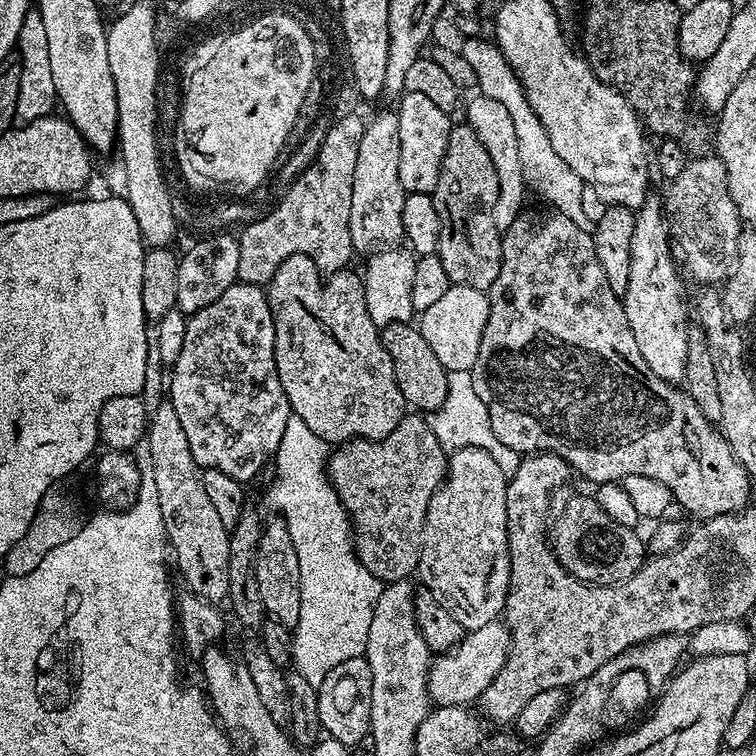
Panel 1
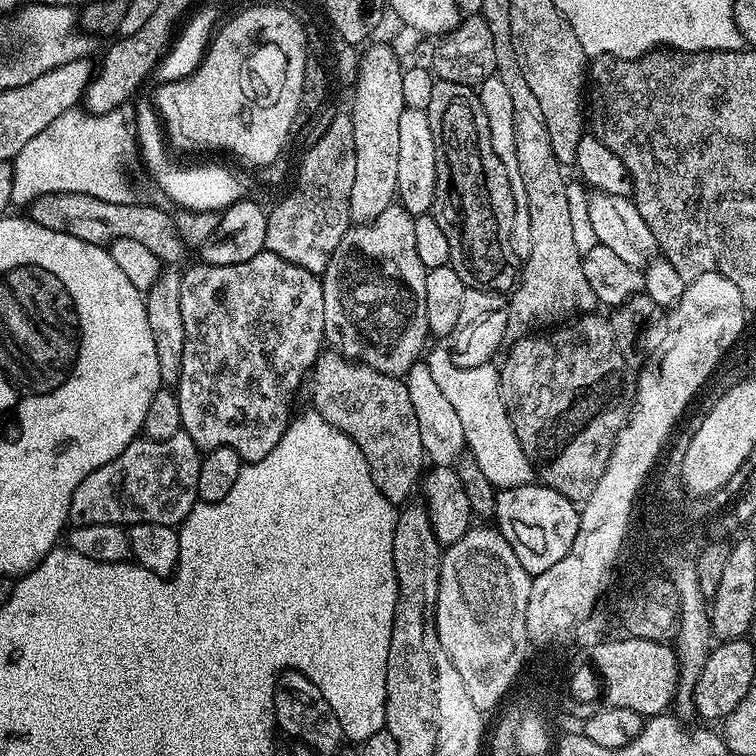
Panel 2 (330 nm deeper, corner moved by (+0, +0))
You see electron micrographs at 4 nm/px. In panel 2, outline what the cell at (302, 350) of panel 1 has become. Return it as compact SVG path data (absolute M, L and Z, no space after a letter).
M335 350L321 351L311 369L311 376L311 407L322 414L330 426L346 434L358 450L362 450L362 458L366 458L366 466L370 466L370 474L374 478L374 486L382 490L386 499L394 505L403 505L415 488L417 491L426 464L422 437L418 435L418 417L414 415L414 405L410 403L403 379L357 364Z

